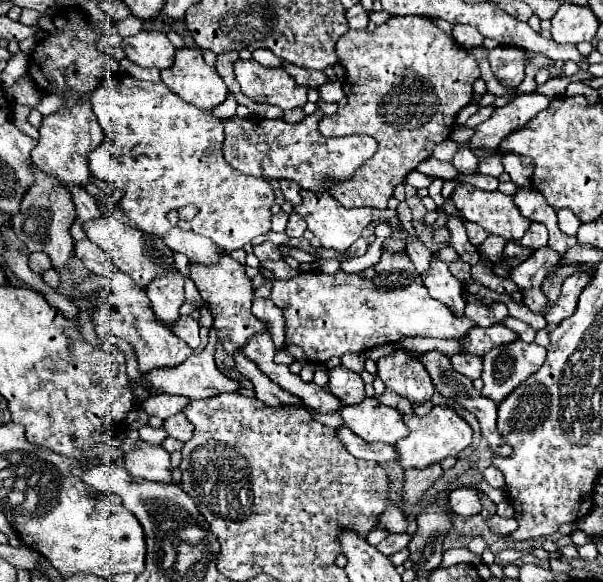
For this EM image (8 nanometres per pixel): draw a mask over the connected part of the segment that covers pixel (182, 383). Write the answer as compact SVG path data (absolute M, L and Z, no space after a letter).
M211 327L208 344L200 355L190 355L182 365L176 365L176 367L170 367L170 369L158 369L158 373L148 373L148 375L144 375L146 381L154 389L162 389L164 393L170 393L170 395L184 395L188 399L208 399L208 397L216 397L220 393L238 393L240 383L222 375L216 367L214 355L217 340L217 331Z

